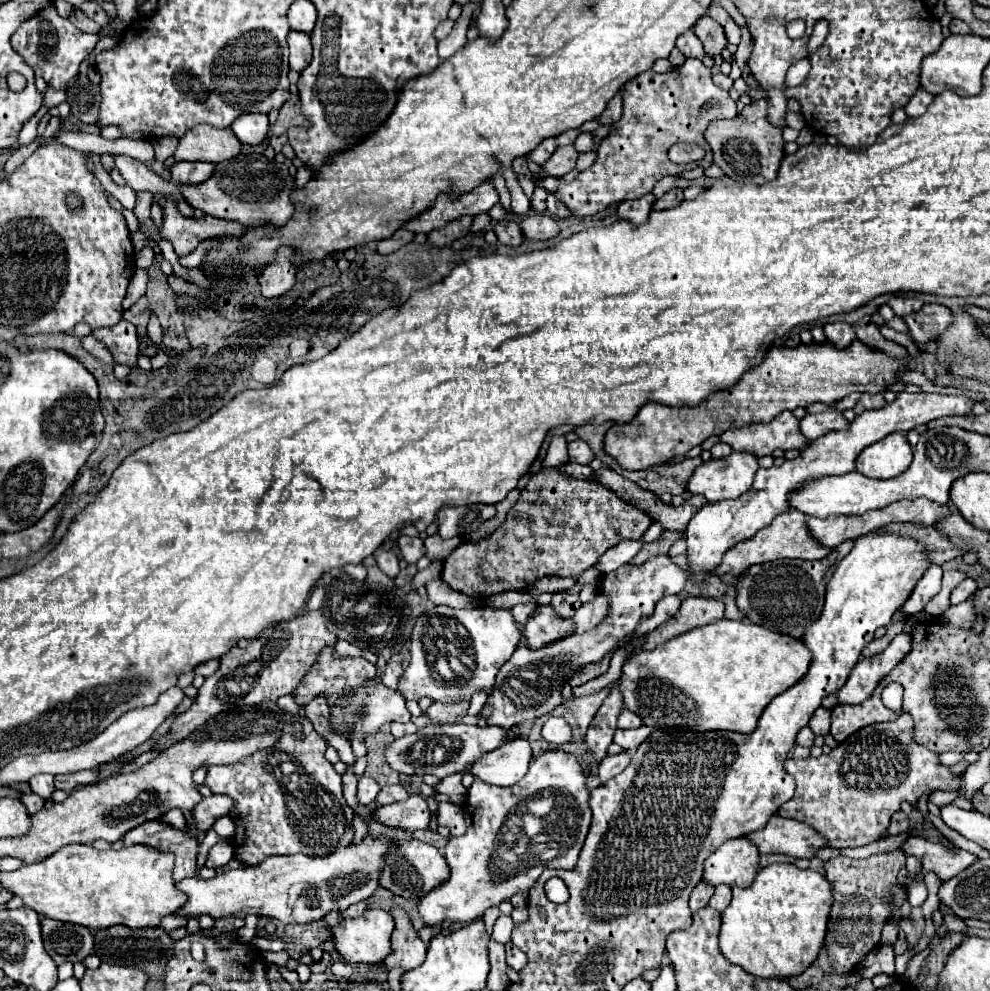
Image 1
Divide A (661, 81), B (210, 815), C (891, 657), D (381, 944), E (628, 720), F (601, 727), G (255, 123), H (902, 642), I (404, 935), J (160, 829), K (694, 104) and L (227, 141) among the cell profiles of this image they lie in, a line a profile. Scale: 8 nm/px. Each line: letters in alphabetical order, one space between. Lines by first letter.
A K
B
C H
D
E
F
G
I
J
L

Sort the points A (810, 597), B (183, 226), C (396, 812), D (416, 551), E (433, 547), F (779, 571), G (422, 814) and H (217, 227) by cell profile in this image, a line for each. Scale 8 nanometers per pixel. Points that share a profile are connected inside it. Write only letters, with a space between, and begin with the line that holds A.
A F
B H
C G
D
E

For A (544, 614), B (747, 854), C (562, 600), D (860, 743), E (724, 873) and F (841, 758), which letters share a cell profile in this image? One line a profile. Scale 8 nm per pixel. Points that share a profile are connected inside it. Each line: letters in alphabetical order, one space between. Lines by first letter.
A
B E
C
D F

